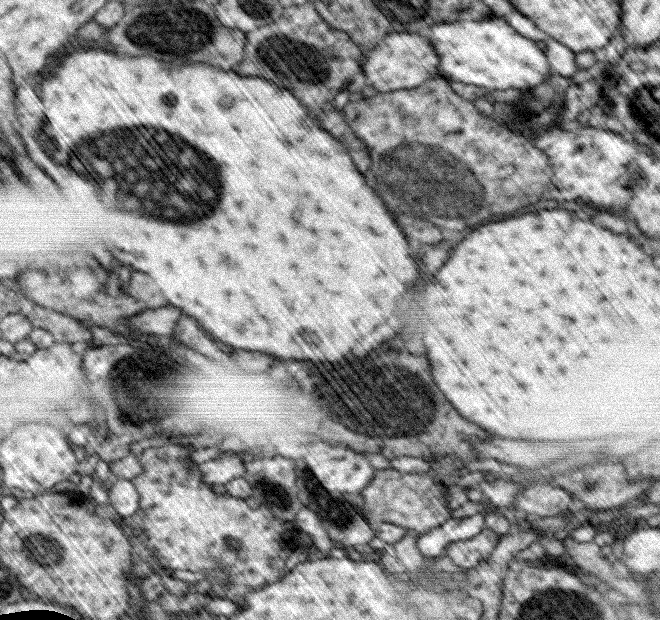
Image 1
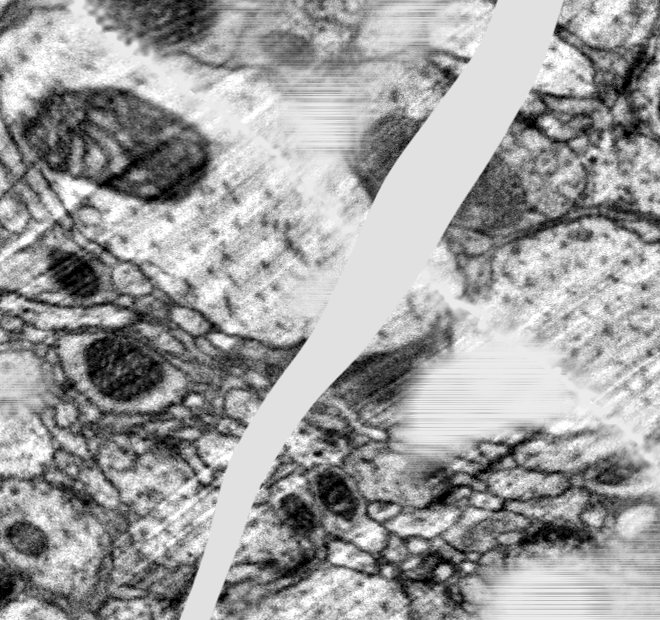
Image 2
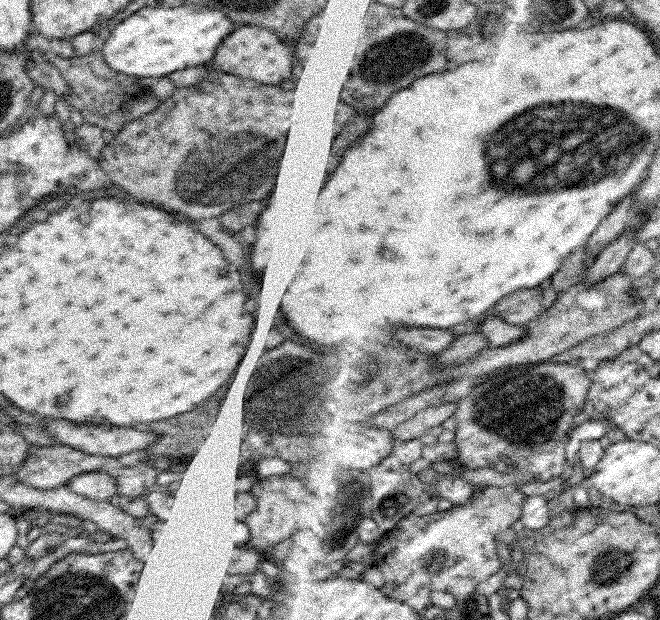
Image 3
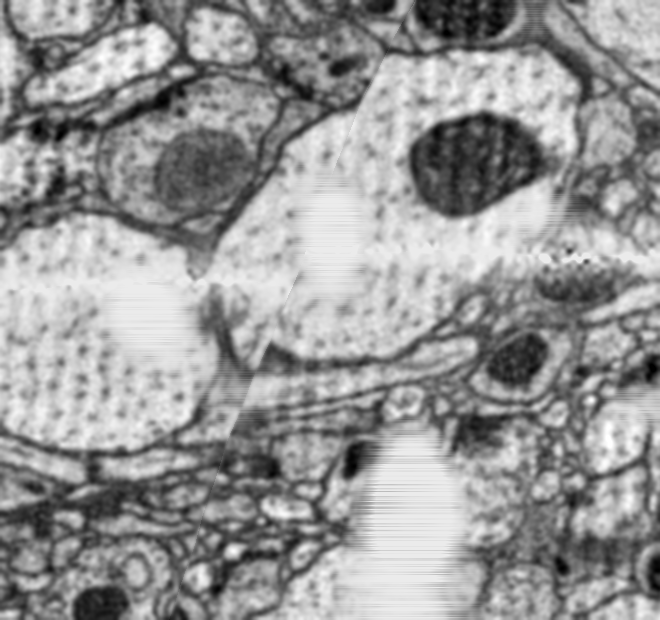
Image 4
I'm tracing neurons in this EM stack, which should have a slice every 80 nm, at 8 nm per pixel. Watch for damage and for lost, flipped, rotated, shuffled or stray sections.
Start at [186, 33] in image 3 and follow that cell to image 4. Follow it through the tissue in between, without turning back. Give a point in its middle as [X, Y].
[132, 52]

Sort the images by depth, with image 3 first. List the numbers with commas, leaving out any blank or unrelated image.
3, 1, 2, 4

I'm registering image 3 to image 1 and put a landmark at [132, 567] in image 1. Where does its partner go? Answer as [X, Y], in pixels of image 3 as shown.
[528, 577]

